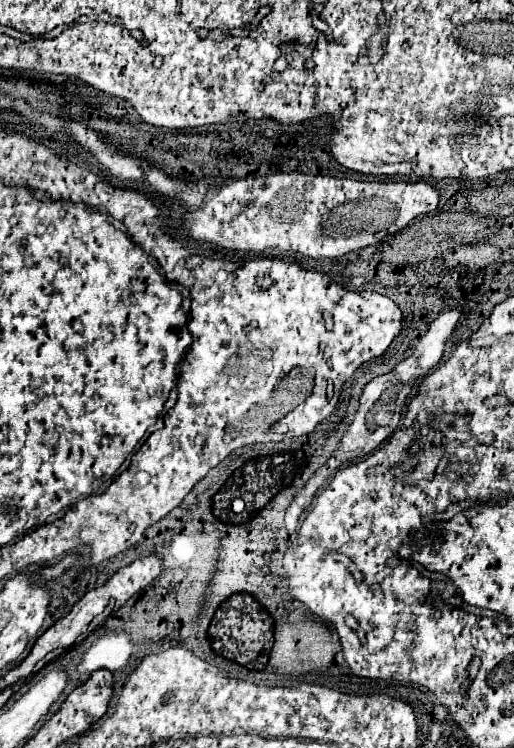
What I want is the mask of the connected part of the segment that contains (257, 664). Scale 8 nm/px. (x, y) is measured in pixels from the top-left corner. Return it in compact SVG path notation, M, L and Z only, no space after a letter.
M236 593L228 597L214 613L214 621L208 627L208 639L212 651L222 653L226 659L246 665L248 669L262 671L268 663L268 655L274 643L274 621L258 601L246 593Z

